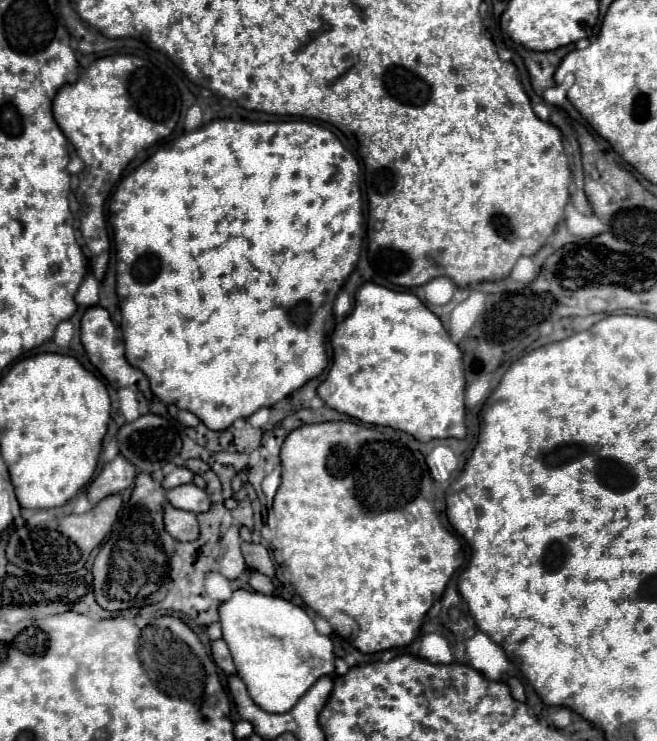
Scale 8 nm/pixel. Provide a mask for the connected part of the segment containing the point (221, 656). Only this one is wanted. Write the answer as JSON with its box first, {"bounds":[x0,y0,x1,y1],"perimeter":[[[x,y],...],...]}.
{"bounds":[211,639,235,675],"perimeter":[[[217,639],[217,641],[211,641],[211,655],[215,659],[215,663],[223,669],[225,675],[231,675],[235,673],[235,665],[233,665],[233,659],[231,659],[231,653],[227,649],[227,643],[223,639]]]}

